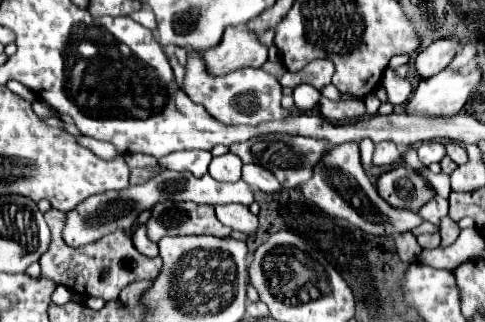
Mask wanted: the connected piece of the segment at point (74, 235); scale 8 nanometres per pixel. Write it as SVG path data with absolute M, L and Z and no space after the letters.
M165 171L163 175L157 175L155 179L151 179L145 185L127 187L127 189L115 191L115 193L91 195L91 199L85 199L83 203L79 203L79 207L75 207L75 211L67 213L67 225L63 231L63 239L67 245L79 247L79 245L87 245L87 243L101 239L103 235L115 231L117 227L131 229L139 211L151 209L155 203L159 203L159 199L195 201L195 203L205 203L205 205L215 205L215 203L251 205L253 203L253 189L243 179L239 179L235 183L221 183L221 181L215 181L209 173L203 175L201 179L197 179L191 173Z

